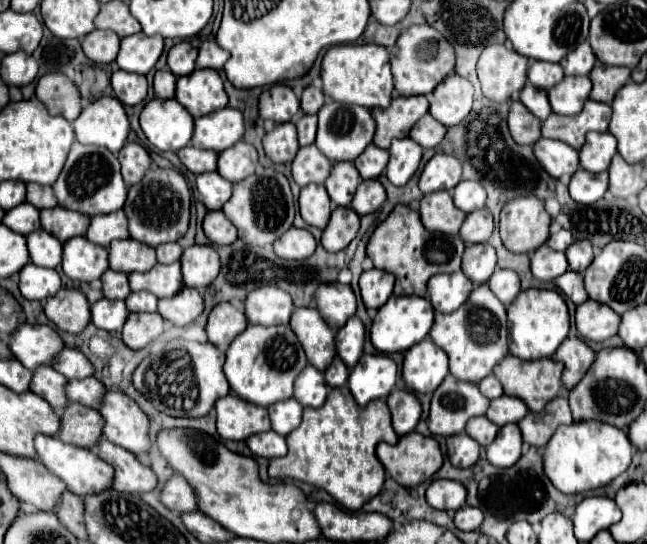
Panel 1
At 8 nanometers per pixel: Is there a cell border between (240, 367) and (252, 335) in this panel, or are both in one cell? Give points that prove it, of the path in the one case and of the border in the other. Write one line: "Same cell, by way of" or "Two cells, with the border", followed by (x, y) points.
Same cell, by way of (254, 352)

